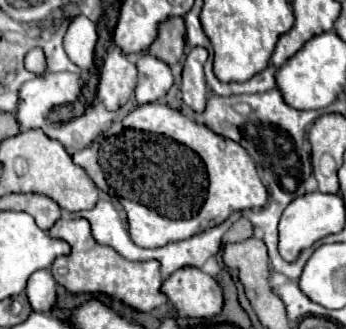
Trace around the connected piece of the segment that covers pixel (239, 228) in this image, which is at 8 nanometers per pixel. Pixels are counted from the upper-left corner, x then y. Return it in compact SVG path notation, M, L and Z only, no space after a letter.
M239 218L225 234L225 242L243 242L253 236L253 226L247 218Z

